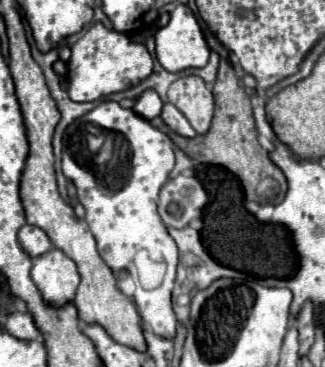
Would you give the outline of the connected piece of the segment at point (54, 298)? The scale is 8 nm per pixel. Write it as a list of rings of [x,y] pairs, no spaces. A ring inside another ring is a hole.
[[[51,249],[33,261],[31,279],[39,287],[43,301],[51,307],[71,303],[79,285],[75,263],[59,249]]]

